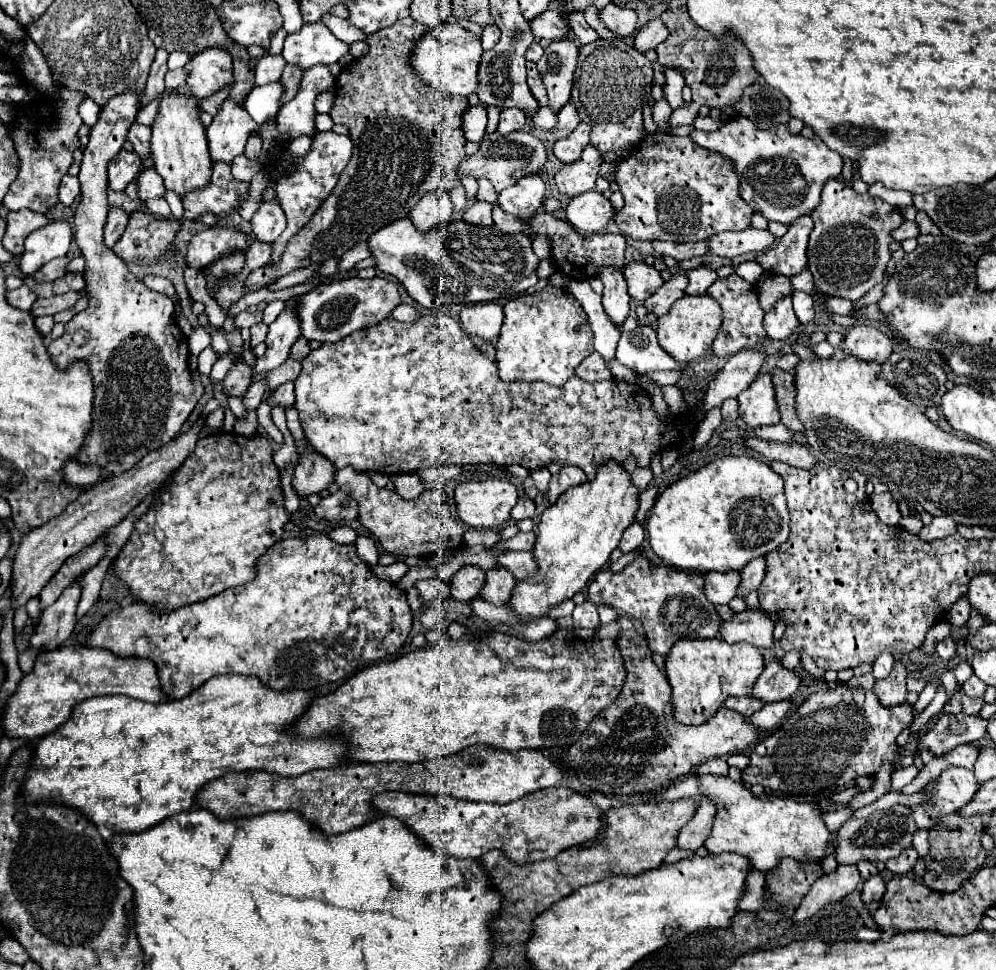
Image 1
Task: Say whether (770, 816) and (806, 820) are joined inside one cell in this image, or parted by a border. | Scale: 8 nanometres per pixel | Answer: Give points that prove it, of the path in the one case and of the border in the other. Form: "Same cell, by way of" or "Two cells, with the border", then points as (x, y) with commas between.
Same cell, by way of (788, 819)

